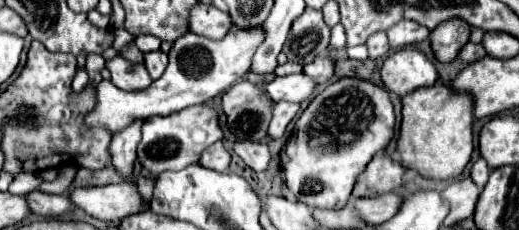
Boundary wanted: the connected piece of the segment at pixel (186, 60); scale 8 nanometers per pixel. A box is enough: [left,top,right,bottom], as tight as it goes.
[85,27,263,131]

